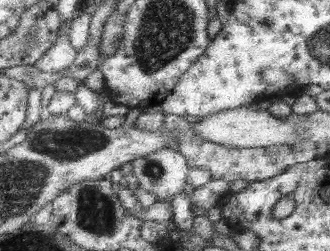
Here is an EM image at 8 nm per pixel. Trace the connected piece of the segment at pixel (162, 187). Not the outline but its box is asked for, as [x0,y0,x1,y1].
[132,148,191,201]

